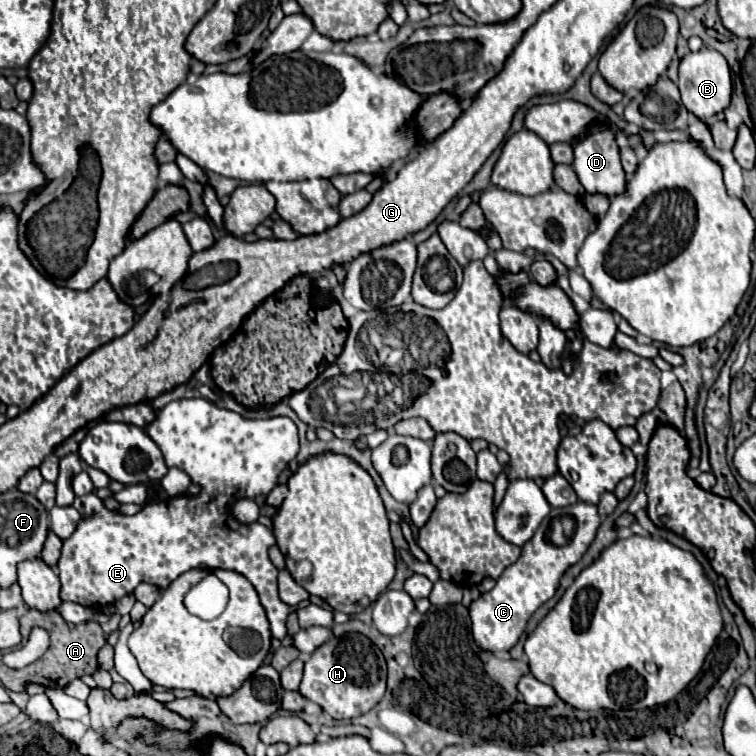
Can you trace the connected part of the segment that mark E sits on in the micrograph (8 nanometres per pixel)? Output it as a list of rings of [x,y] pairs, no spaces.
[[[182,398],[182,400],[168,402],[164,408],[160,408],[160,410],[156,412],[154,420],[152,420],[150,424],[146,424],[142,430],[150,436],[150,440],[154,440],[154,444],[158,444],[158,448],[162,450],[164,462],[166,462],[166,464],[172,464],[172,466],[176,466],[176,468],[180,468],[180,470],[184,470],[184,472],[192,478],[194,484],[200,484],[200,486],[202,486],[202,494],[200,494],[198,498],[182,498],[182,496],[176,498],[176,496],[174,496],[174,498],[168,498],[166,502],[150,502],[150,504],[146,504],[146,506],[144,506],[136,516],[124,516],[124,514],[120,514],[120,512],[112,512],[112,510],[108,510],[95,492],[81,496],[81,498],[76,496],[73,506],[78,510],[82,519],[78,522],[78,528],[74,530],[74,534],[64,542],[64,546],[62,546],[62,554],[60,554],[60,560],[58,560],[58,576],[60,576],[60,582],[62,582],[60,598],[62,598],[62,600],[76,602],[76,604],[82,604],[82,606],[100,606],[100,608],[104,608],[104,606],[116,604],[116,602],[118,602],[120,598],[124,598],[126,594],[132,594],[134,588],[136,588],[140,582],[154,584],[156,588],[162,590],[162,588],[168,588],[168,586],[170,586],[178,576],[182,576],[184,572],[188,572],[188,570],[192,570],[192,568],[208,570],[208,572],[212,572],[212,570],[216,570],[216,568],[222,568],[222,570],[234,570],[234,572],[242,574],[242,576],[244,576],[244,578],[246,578],[246,580],[256,588],[258,598],[260,598],[260,604],[264,606],[266,616],[268,616],[268,622],[270,622],[272,638],[276,638],[276,640],[284,640],[284,636],[286,636],[286,620],[288,620],[290,612],[294,612],[292,606],[298,606],[300,602],[308,600],[310,594],[308,594],[300,584],[294,582],[294,578],[290,576],[290,572],[288,572],[286,568],[280,570],[278,574],[278,568],[270,562],[270,558],[268,558],[268,548],[274,544],[274,536],[272,536],[270,528],[268,528],[268,526],[262,526],[262,524],[240,524],[240,522],[232,516],[230,508],[232,508],[232,504],[234,504],[236,500],[240,500],[240,498],[254,498],[254,496],[258,496],[258,494],[268,494],[268,492],[276,486],[278,474],[288,466],[288,462],[290,462],[290,460],[296,456],[296,452],[298,452],[298,430],[296,430],[296,426],[294,426],[294,422],[292,422],[290,418],[244,420],[242,416],[238,416],[238,414],[234,414],[234,412],[230,412],[230,410],[216,408],[212,402],[208,402],[208,400],[204,400],[204,398]]]

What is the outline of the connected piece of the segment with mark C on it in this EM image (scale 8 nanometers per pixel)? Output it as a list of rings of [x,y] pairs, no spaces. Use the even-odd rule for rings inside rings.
[[[580,500],[566,508],[552,508],[552,512],[540,524],[532,540],[522,546],[522,556],[518,558],[518,562],[508,566],[506,572],[502,572],[502,576],[496,580],[496,586],[490,592],[482,594],[470,606],[472,634],[476,644],[482,650],[508,652],[516,644],[516,640],[520,638],[520,634],[528,624],[528,618],[536,612],[538,606],[542,606],[546,600],[554,596],[564,570],[582,558],[582,554],[594,540],[598,526],[600,526],[600,516],[594,504],[586,504]],[[560,516],[574,520],[574,534],[562,546],[556,546],[554,542],[550,542],[550,526],[552,526],[552,520]]]

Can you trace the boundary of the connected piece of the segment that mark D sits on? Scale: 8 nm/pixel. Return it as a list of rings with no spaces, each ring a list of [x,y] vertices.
[[[594,122],[588,126],[586,138],[576,140],[572,144],[572,148],[574,148],[572,168],[588,194],[606,194],[608,198],[612,198],[612,196],[624,192],[626,180],[624,180],[624,170],[620,164],[620,150],[618,150],[618,144],[614,140],[612,130],[608,130],[600,122]]]

